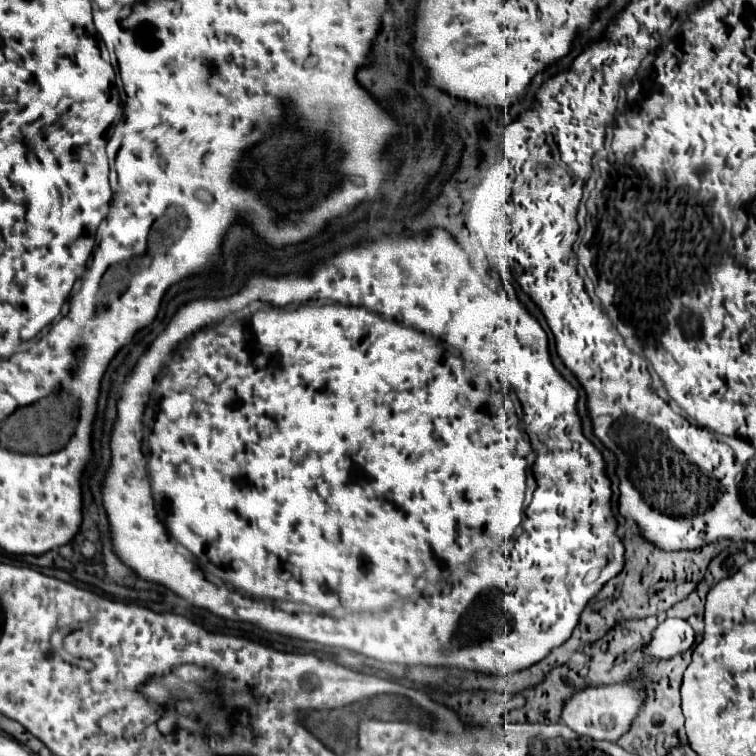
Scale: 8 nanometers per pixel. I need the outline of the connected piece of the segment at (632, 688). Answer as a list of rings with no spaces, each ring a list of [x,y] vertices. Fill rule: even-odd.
[[[631,680],[613,686],[587,686],[575,692],[575,696],[567,698],[567,704],[563,704],[561,710],[561,722],[581,736],[589,736],[593,740],[617,742],[629,730],[631,720],[637,716],[643,700],[645,700],[645,690],[639,690],[639,686]]]

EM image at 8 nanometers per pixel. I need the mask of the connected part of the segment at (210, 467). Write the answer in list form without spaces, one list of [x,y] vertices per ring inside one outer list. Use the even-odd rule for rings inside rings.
[[[437,228],[427,236],[415,236],[407,240],[375,238],[373,242],[365,242],[359,248],[339,252],[335,258],[319,264],[311,272],[311,276],[253,276],[241,288],[241,292],[231,298],[195,300],[181,306],[167,330],[151,344],[133,374],[123,382],[121,400],[117,404],[117,424],[111,434],[113,464],[103,484],[103,504],[111,524],[113,550],[141,578],[163,584],[189,604],[207,608],[209,612],[229,620],[253,622],[269,632],[319,642],[323,646],[339,644],[335,648],[347,648],[383,662],[397,662],[405,666],[457,666],[477,672],[493,672],[505,678],[543,660],[553,648],[561,646],[577,626],[579,614],[583,612],[587,602],[601,590],[607,580],[617,576],[623,566],[625,548],[621,544],[621,538],[615,534],[615,518],[609,504],[611,490],[609,478],[605,476],[605,462],[601,458],[601,452],[581,434],[581,422],[575,412],[575,402],[577,390],[567,380],[563,380],[551,364],[545,330],[517,300],[513,286],[502,282],[495,268],[484,270],[469,264],[467,254],[445,230]],[[251,302],[261,302],[271,308],[257,310],[249,320],[227,320],[229,314],[239,312],[239,308],[245,308]],[[405,316],[409,316],[409,326],[399,320]],[[153,384],[157,400],[149,404]],[[504,398],[519,400],[523,410],[523,428],[531,428],[527,432],[531,444],[523,440],[519,420],[511,422],[507,418],[505,409],[509,408],[506,408]],[[145,424],[151,428],[151,432],[147,432],[147,442],[143,438]],[[531,448],[533,452],[537,452],[537,458],[531,466],[537,488],[533,492],[529,512],[525,512],[523,518],[523,494],[526,492],[526,480],[529,476],[527,454],[531,452]],[[159,518],[167,528],[159,524]],[[519,527],[523,528],[523,532],[516,536]],[[171,538],[189,548],[205,568],[195,558],[173,556],[177,544]],[[229,584],[235,590],[243,590],[261,600],[249,598],[243,592],[235,592]]]

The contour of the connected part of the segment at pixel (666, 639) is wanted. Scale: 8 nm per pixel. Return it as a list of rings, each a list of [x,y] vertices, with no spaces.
[[[667,618],[655,628],[649,648],[655,658],[669,658],[685,652],[693,642],[695,642],[695,632],[687,620]]]

